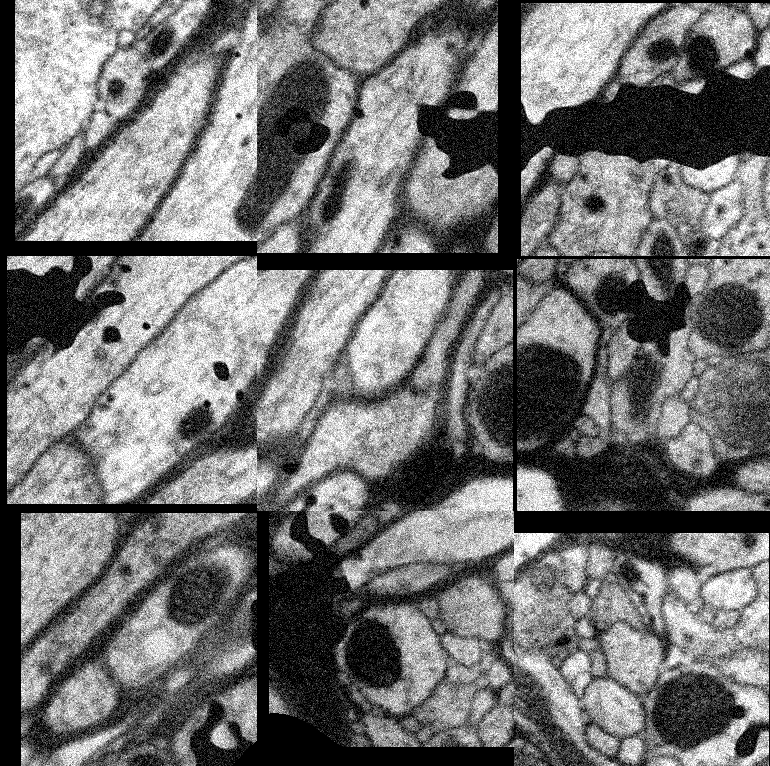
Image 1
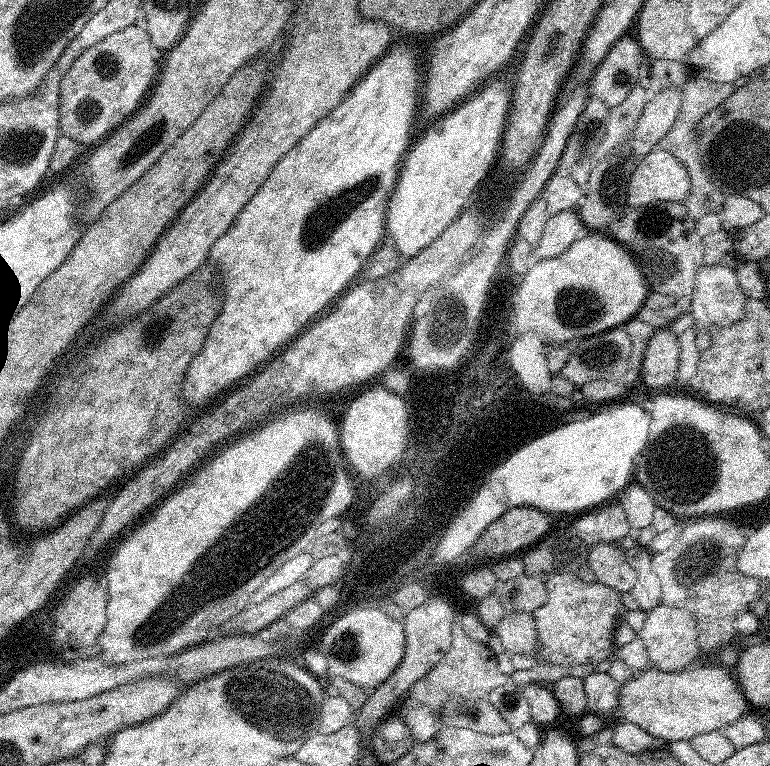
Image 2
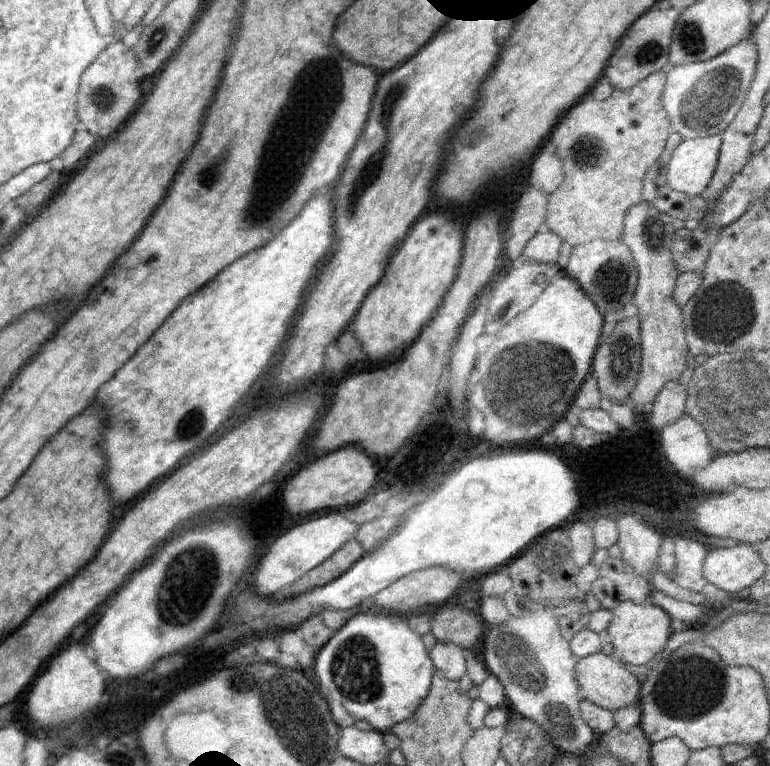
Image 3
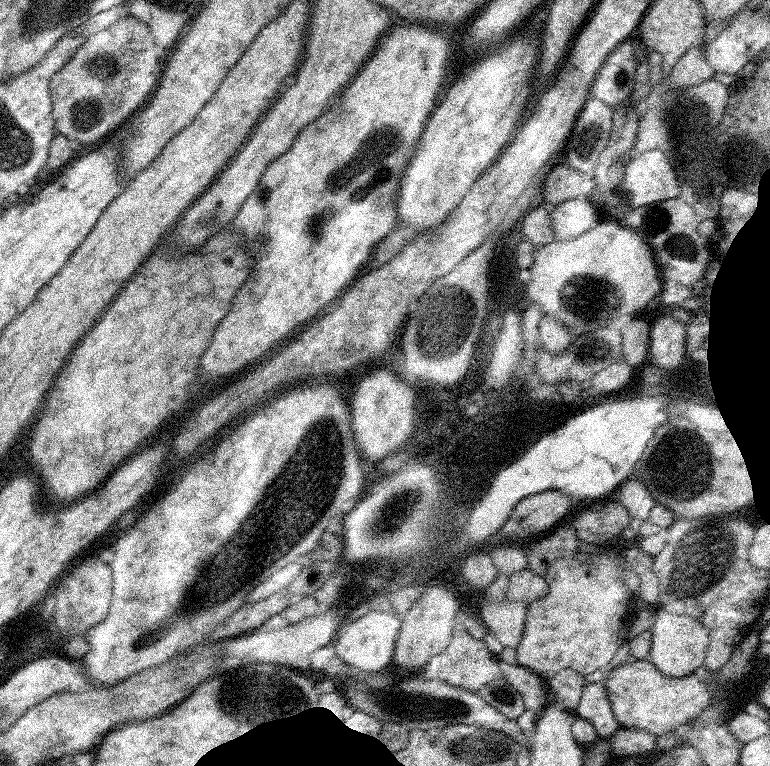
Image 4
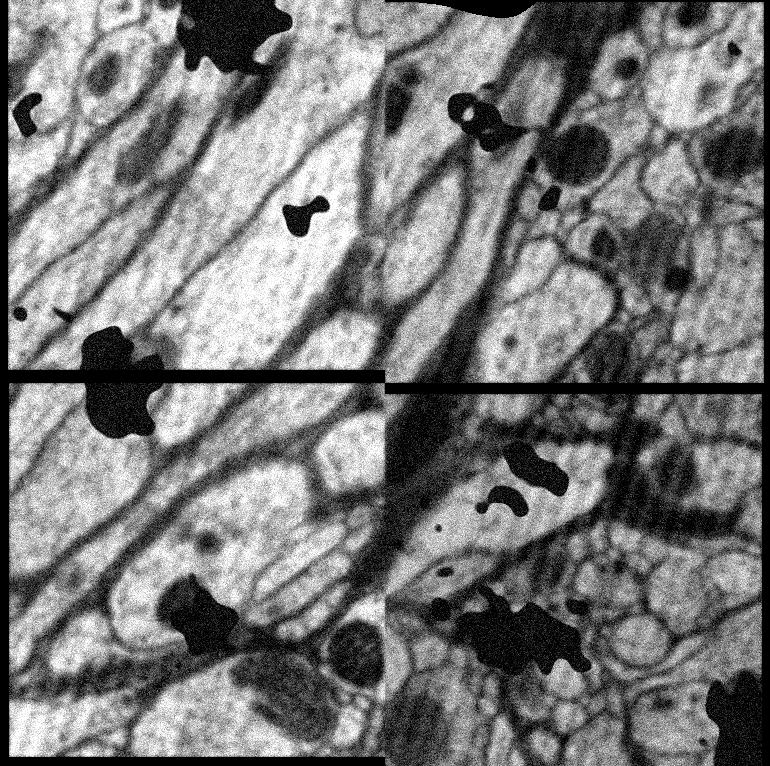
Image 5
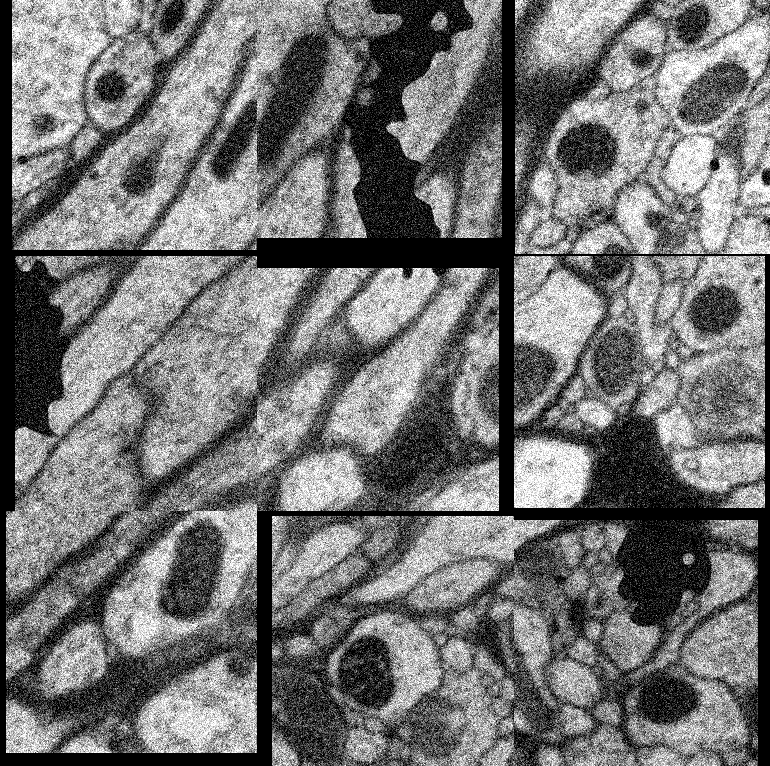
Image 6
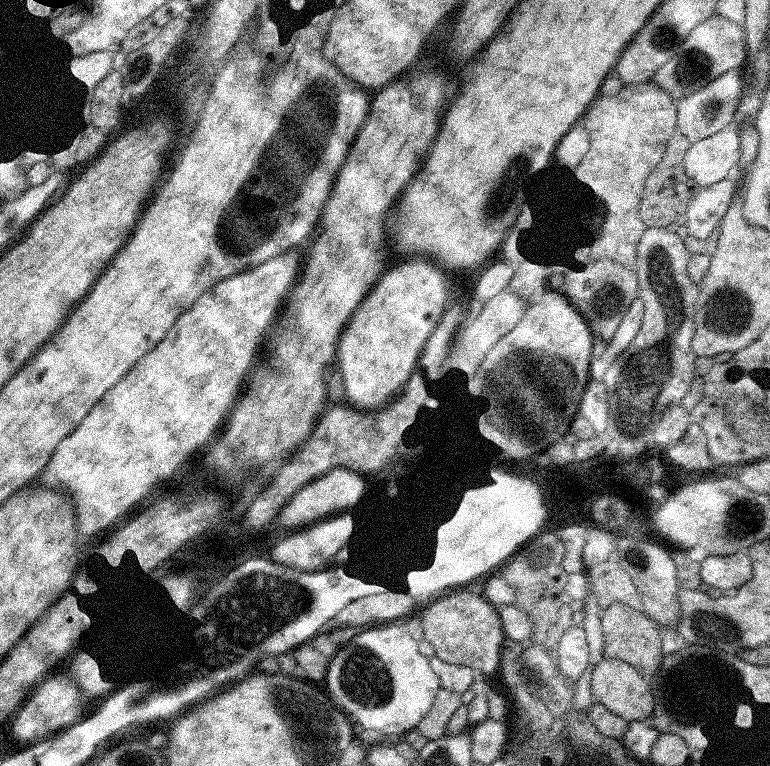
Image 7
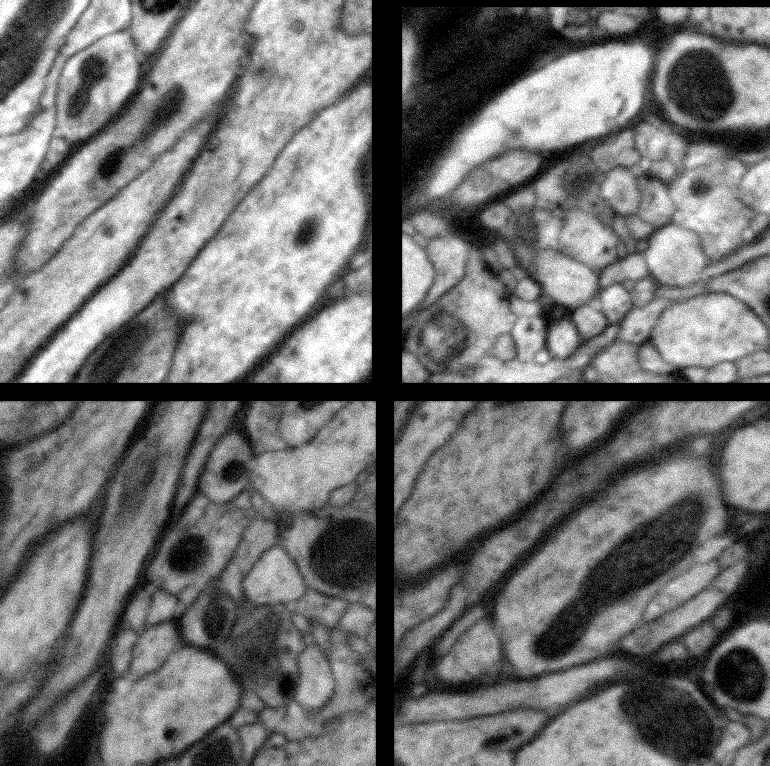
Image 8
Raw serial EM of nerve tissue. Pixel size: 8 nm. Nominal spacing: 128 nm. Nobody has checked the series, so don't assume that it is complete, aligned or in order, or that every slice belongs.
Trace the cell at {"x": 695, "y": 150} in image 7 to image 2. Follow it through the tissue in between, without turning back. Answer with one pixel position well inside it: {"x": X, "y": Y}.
{"x": 662, "y": 176}

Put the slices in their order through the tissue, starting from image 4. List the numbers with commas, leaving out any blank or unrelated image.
4, 2, 8, 5, 6, 3, 1, 7

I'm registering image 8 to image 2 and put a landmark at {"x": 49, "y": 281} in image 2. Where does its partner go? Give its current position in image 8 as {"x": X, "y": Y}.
{"x": 36, "y": 280}

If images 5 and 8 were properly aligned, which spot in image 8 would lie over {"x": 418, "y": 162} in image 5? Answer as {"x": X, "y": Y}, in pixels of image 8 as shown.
{"x": 30, "y": 560}

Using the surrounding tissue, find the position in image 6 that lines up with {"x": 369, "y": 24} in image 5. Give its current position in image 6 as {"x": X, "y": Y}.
{"x": 350, "y": 19}

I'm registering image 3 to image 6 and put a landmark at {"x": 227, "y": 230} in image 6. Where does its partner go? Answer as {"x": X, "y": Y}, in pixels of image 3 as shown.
{"x": 216, "y": 236}

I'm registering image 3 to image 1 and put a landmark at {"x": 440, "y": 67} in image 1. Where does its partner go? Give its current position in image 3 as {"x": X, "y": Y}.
{"x": 455, "y": 70}

